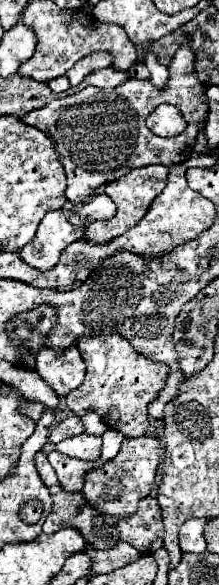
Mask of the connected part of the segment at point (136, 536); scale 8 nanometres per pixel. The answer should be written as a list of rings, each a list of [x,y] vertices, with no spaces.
[[[40,451],[36,453],[36,469],[40,473],[40,479],[44,481],[44,485],[48,487],[50,495],[52,495],[52,511],[50,511],[45,526],[42,530],[46,534],[52,534],[52,531],[58,531],[62,527],[78,527],[78,531],[84,535],[86,543],[96,547],[96,549],[104,549],[108,545],[112,545],[112,541],[128,541],[134,549],[138,551],[154,551],[158,547],[162,547],[162,537],[164,537],[164,527],[162,527],[162,515],[160,515],[160,507],[158,501],[154,497],[144,497],[138,505],[136,515],[132,515],[130,519],[106,519],[100,517],[96,511],[88,509],[88,507],[78,507],[84,503],[82,493],[78,495],[68,495],[56,479],[56,473],[52,469],[52,465],[48,463],[46,455]]]

